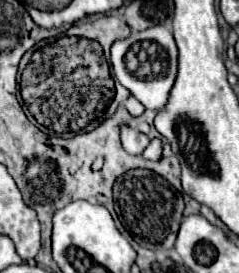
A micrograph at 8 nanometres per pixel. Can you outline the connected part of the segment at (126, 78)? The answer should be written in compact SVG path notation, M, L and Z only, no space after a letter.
M157 24L155 28L147 28L143 32L131 32L131 36L123 40L115 40L111 46L109 58L117 80L145 106L153 110L161 110L167 104L169 90L175 82L177 74L177 44L173 40L173 32Z

